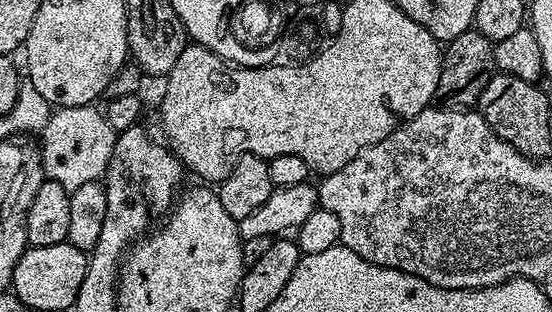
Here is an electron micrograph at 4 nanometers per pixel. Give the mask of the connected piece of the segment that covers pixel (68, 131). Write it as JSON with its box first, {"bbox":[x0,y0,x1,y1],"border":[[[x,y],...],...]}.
{"bbox":[42,105,116,192],"border":[[[93,105],[84,107],[58,108],[51,113],[43,128],[42,166],[45,177],[60,182],[71,192],[88,181],[101,179],[111,158],[116,143],[116,134],[105,115]]]}

